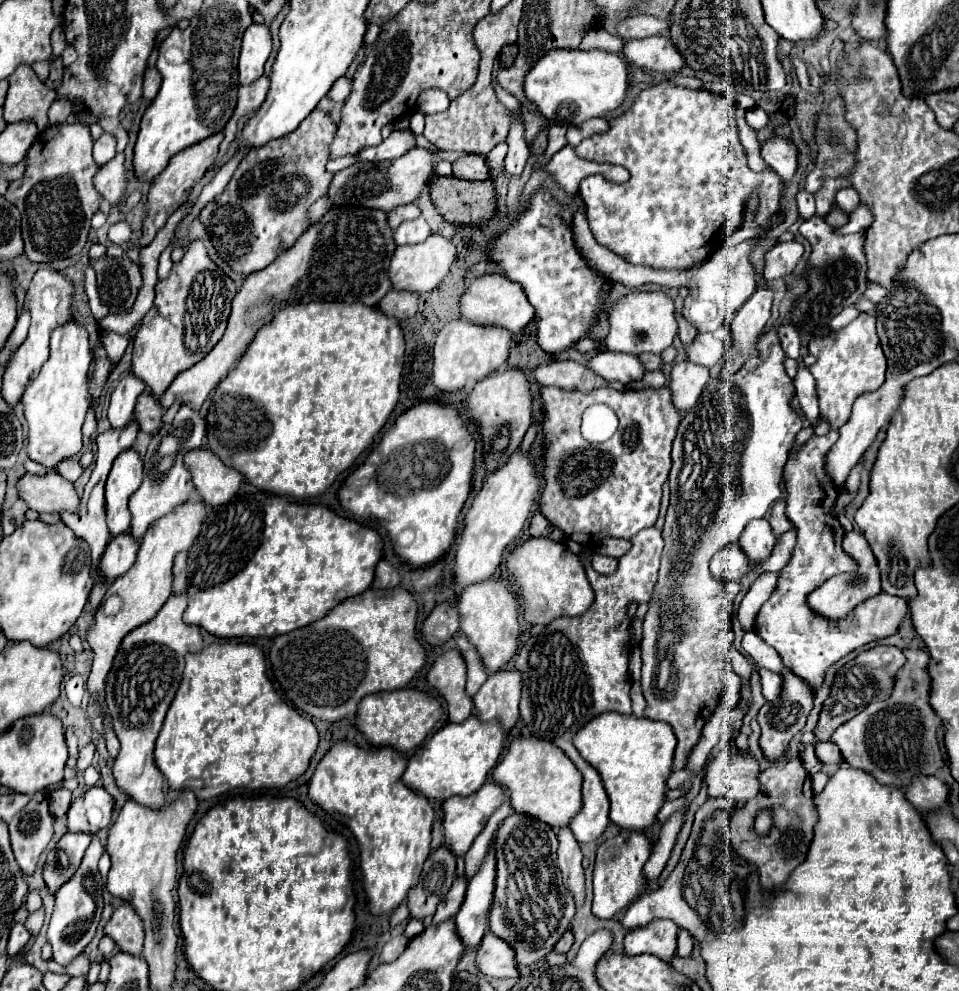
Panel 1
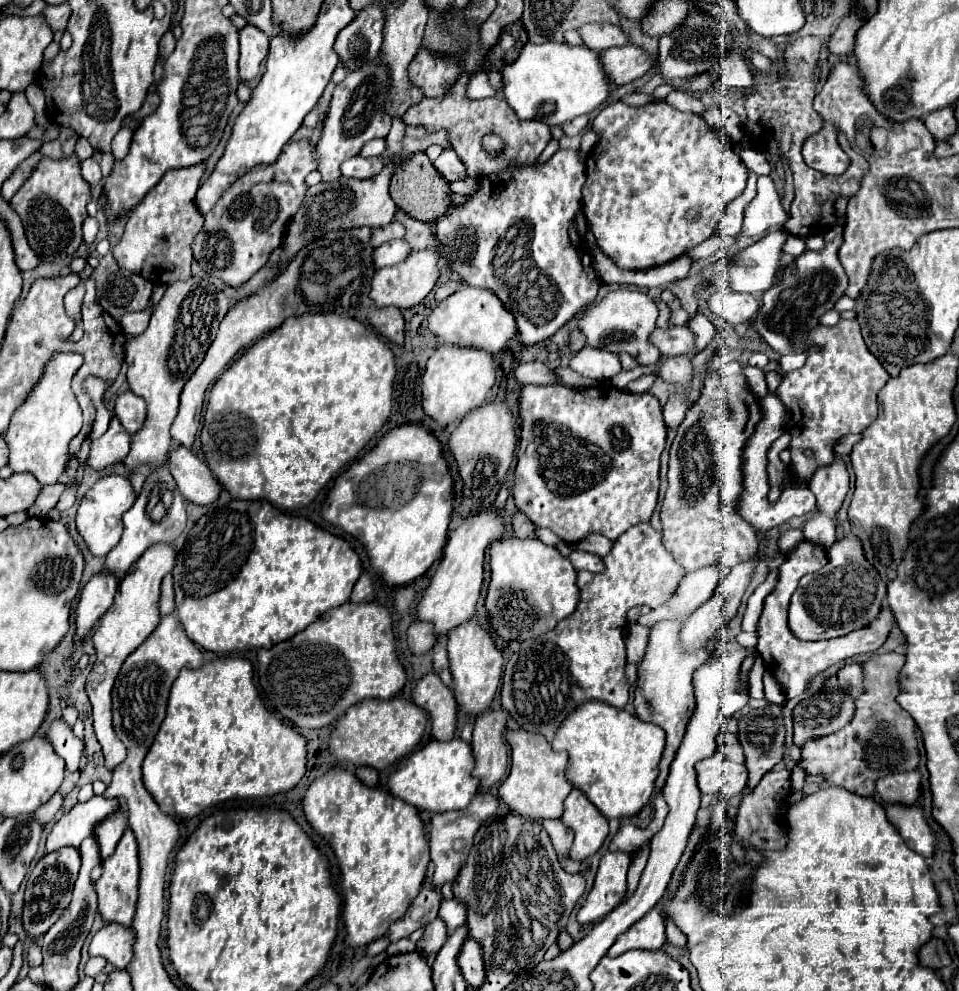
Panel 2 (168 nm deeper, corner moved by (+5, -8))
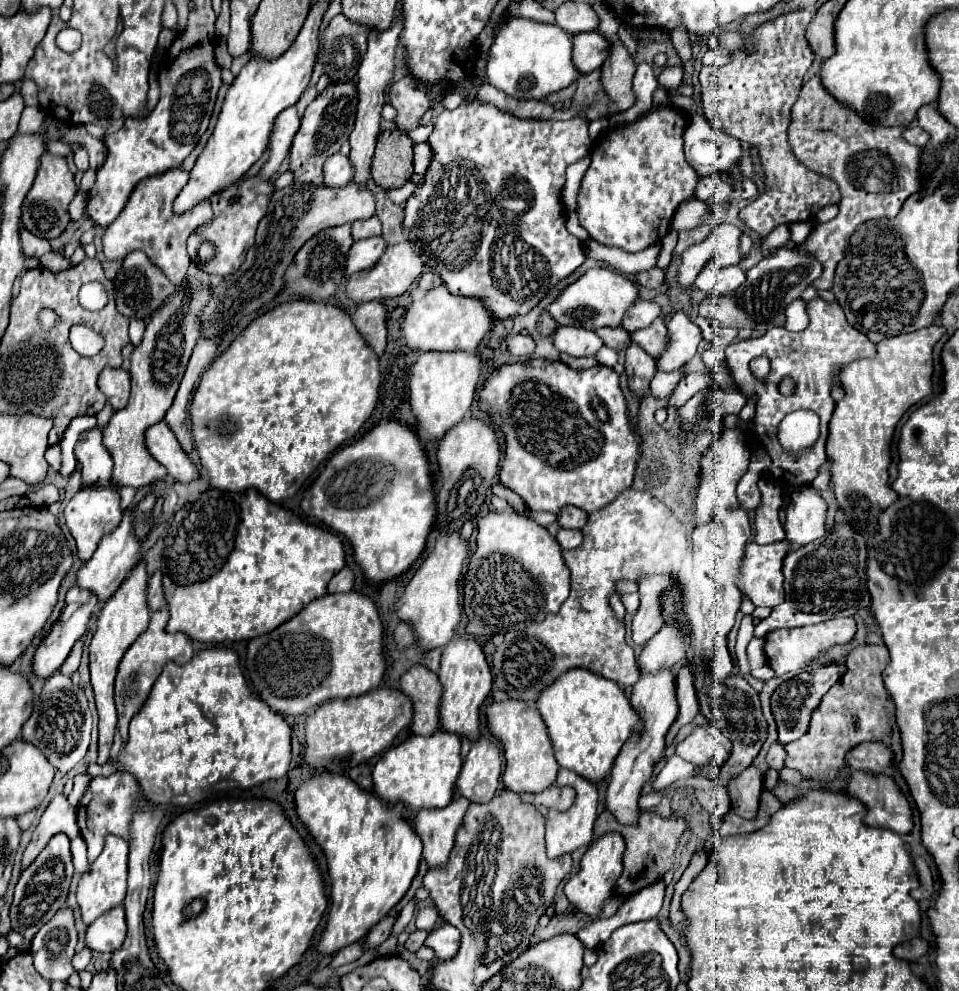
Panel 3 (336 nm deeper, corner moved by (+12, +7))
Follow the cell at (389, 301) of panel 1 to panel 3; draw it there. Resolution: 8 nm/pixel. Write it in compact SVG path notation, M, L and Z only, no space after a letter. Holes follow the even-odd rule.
M368 301L358 305L356 313L352 315L356 329L366 339L366 343L372 347L372 351L382 357L386 349L386 311L380 301Z

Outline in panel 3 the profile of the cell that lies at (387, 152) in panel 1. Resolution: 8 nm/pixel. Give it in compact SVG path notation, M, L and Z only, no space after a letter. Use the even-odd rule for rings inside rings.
M336 153L332 157L328 157L328 161L324 163L324 185L328 187L344 187L352 181L352 165L348 161L348 157Z

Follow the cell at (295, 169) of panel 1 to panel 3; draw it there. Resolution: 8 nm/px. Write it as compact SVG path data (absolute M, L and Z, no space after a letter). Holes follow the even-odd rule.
M256 175L254 179L240 179L236 185L228 187L220 195L214 195L210 199L212 209L214 209L212 221L202 225L200 229L196 229L188 237L188 253L190 253L192 263L196 263L202 271L206 271L210 275L220 275L220 277L226 277L226 275L232 275L234 271L238 271L240 265L246 261L248 249L254 245L256 227L258 227L258 221L266 213L272 191L274 191L272 183L264 181ZM202 243L212 243L214 245L214 257L210 261L200 261L198 259L198 249L200 249Z

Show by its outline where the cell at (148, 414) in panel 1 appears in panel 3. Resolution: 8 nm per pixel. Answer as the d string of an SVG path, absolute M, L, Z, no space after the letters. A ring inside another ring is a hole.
M104 369L104 373L100 373L98 387L114 409L122 409L130 395L130 373L124 369Z

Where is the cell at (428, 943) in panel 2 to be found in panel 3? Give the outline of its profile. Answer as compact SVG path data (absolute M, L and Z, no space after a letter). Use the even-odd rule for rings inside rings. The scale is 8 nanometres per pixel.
M412 931L410 933L410 937L408 937L408 941L406 941L406 949L408 951L412 951L412 953L416 953L420 947L422 947L422 943L424 943L424 939L426 939L426 931Z

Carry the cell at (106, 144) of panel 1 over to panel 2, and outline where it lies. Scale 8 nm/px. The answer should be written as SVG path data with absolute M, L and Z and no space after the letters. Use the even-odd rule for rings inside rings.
M93 156L87 158L87 160L83 160L81 162L81 174L83 174L83 178L89 184L97 184L99 178L101 178L101 166L99 166L99 162Z

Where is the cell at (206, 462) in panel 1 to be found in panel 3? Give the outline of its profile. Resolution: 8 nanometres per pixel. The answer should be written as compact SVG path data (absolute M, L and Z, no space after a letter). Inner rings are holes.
M164 421L146 429L146 447L148 453L168 469L168 475L180 483L190 483L198 479L198 471L190 457L180 449L174 433L168 429Z

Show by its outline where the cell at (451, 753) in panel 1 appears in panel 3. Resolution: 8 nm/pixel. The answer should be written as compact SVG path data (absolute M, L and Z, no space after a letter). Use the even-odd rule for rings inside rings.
M436 731L430 737L410 735L404 743L388 749L374 765L374 789L386 803L402 803L408 811L442 809L454 797L454 783L462 769L460 737Z

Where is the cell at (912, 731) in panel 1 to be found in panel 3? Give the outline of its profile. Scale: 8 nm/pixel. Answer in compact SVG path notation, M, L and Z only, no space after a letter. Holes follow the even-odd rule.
M860 645L848 653L848 671L822 697L812 713L810 729L796 741L784 745L784 765L802 773L804 779L828 783L846 771L846 753L860 741L882 741L890 733L890 719L886 713L888 691L882 683L882 671L888 665L886 645Z

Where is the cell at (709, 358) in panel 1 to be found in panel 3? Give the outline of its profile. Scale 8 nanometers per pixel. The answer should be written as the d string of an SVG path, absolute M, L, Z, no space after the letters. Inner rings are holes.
M636 301L632 309L624 315L624 321L620 323L626 331L636 331L648 327L656 317L660 317L660 305L654 301Z

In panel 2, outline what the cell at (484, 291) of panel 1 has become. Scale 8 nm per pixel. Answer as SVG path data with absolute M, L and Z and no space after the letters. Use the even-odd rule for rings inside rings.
M463 284L455 294L439 302L439 306L427 318L427 324L429 330L441 338L441 344L473 346L493 354L505 348L505 344L517 334L515 318L511 312L507 312L507 308L503 308L503 302L491 290L469 284Z

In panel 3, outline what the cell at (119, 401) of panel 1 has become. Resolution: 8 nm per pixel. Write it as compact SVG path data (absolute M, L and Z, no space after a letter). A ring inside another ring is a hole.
M94 427L80 435L76 443L82 487L108 487L112 475L112 457L102 443L102 429Z

